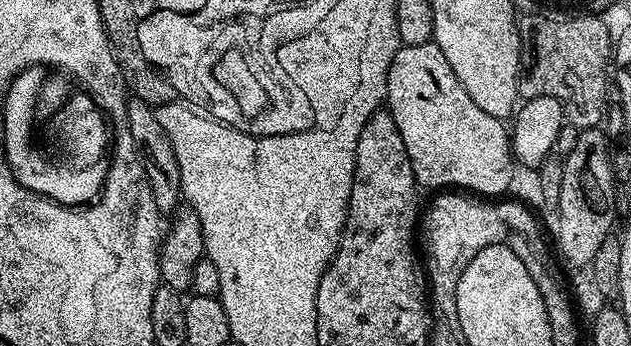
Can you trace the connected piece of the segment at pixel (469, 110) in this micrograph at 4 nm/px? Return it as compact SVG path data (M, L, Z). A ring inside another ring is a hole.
M437 45L401 46L389 68L385 101L399 135L403 135L403 147L407 147L418 186L430 185L433 191L456 187L477 195L501 195L512 183L515 162L506 122L487 115L463 91L463 83L455 79L451 63Z

